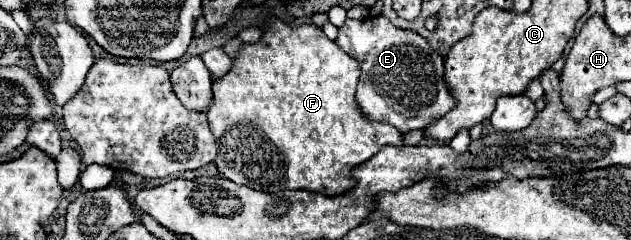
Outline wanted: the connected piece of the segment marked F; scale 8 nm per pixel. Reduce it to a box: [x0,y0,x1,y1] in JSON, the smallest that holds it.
[208,16,402,196]

